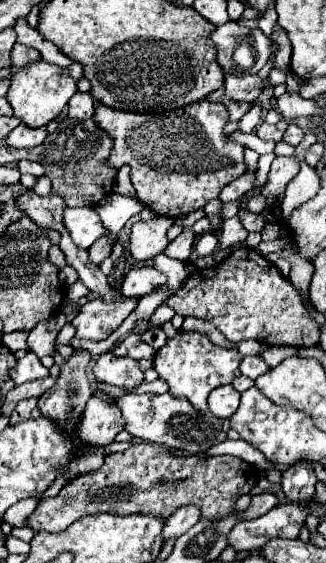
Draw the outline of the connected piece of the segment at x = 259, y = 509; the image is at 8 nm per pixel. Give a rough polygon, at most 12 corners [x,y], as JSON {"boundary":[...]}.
{"boundary":[[271,493],[253,495],[241,519],[261,517],[277,505]]}

